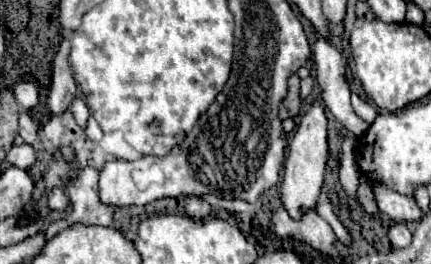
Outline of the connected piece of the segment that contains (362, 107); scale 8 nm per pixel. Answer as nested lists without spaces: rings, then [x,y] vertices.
[[[352,94],[352,106],[354,106],[354,112],[358,116],[366,116],[366,119],[371,118],[371,123],[375,120],[376,110],[368,102],[364,102],[363,99],[358,98],[356,94]]]

